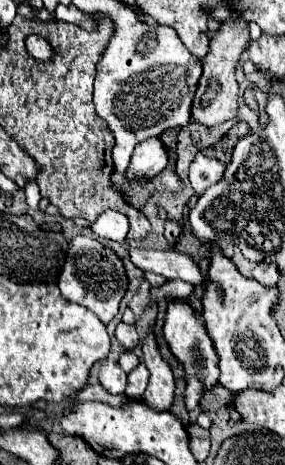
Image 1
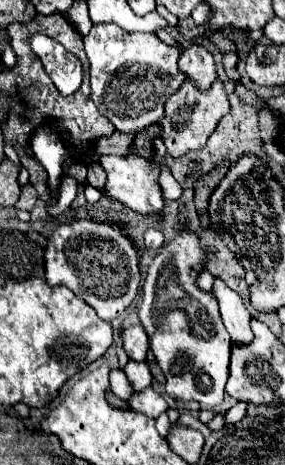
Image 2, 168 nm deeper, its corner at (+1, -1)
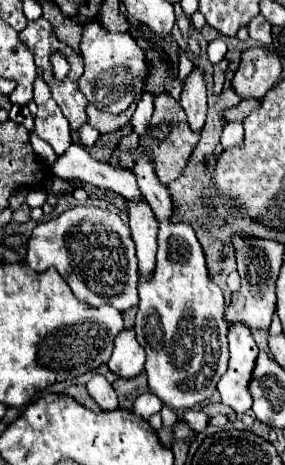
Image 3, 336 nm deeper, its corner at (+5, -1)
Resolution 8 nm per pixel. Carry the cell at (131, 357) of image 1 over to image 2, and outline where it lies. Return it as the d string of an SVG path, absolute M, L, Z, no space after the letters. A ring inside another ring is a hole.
M128 362L126 368L124 368L124 374L132 382L134 392L142 392L144 388L148 388L152 384L150 370L144 362Z

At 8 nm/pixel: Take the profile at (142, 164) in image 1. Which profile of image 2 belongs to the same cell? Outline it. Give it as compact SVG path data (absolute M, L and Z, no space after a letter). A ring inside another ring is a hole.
M100 156L108 174L106 196L124 204L138 214L160 214L164 208L162 194L154 186L154 170L146 170L146 158L140 156Z

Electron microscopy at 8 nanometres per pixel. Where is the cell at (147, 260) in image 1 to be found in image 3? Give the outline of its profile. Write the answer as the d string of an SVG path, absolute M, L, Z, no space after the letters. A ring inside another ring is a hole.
M238 324L230 326L228 342L230 342L228 372L220 378L218 392L222 396L222 404L230 406L238 414L244 414L252 408L248 380L254 368L254 360L258 356L258 346L252 338L252 332L246 330L246 326Z

